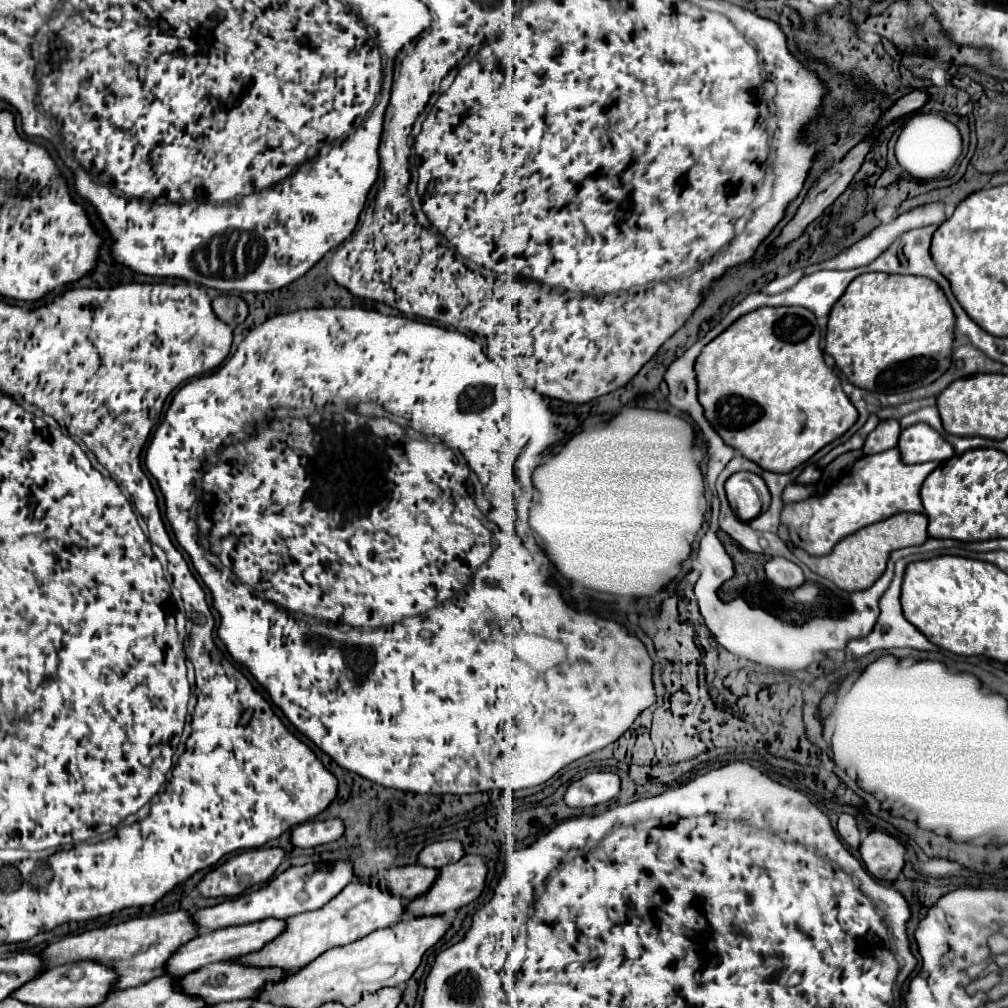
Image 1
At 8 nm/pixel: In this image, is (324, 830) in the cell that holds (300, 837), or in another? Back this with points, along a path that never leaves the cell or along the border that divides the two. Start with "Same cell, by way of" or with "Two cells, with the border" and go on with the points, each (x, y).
Same cell, by way of (314, 839)

